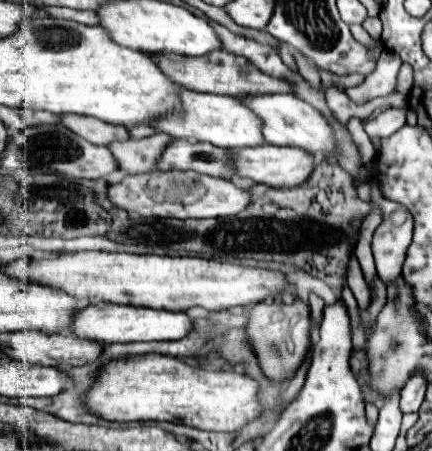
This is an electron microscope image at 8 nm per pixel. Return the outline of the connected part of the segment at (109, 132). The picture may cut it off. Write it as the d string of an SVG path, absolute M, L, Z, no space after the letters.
M60 115L58 117L66 129L72 133L78 133L82 139L94 143L94 145L108 145L112 141L126 141L128 129L120 125L110 125L104 121L98 121L94 117L82 117L82 115Z

